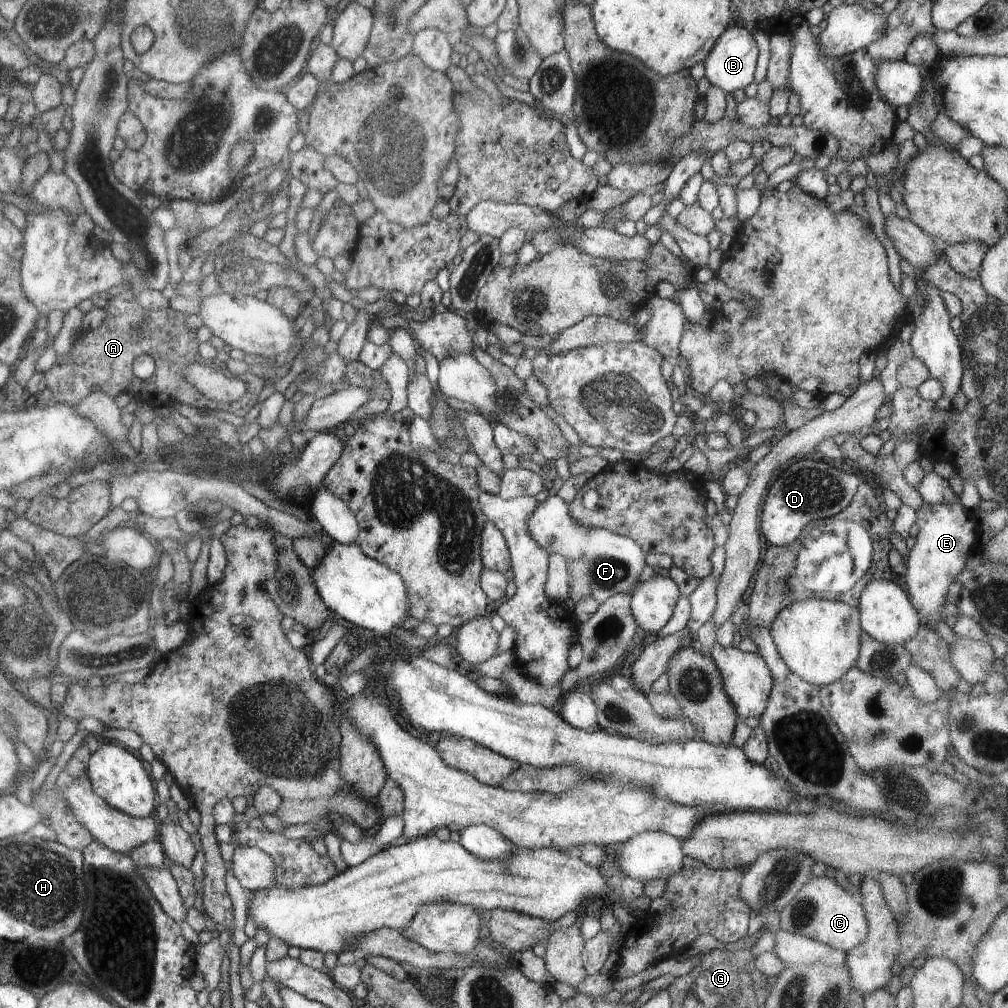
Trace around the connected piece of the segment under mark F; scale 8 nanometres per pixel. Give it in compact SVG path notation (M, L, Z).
M557 494L548 496L543 503L538 502L534 516L530 518L530 532L533 538L549 554L562 555L567 560L569 570L569 598L575 604L587 598L595 598L599 603L607 601L616 593L634 592L646 552L634 539L625 537L604 527L583 526L572 518L568 504Z

